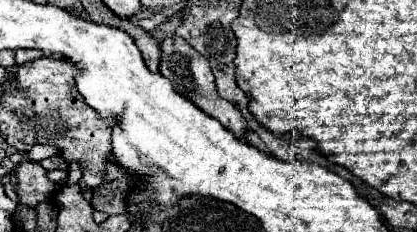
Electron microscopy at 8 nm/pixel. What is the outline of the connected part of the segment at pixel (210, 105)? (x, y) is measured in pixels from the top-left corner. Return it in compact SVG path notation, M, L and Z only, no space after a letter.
M176 36L176 38L166 38L162 44L162 62L160 62L160 72L162 76L166 76L174 90L182 96L186 96L190 102L194 102L202 112L206 112L208 116L216 118L226 130L230 130L236 138L240 140L246 140L246 134L250 132L248 130L248 124L246 124L246 118L242 118L240 110L232 104L232 102L226 102L220 98L218 90L216 90L216 82L214 82L214 74L210 70L210 64L206 62L206 58L202 58L202 54L198 54L184 38Z

